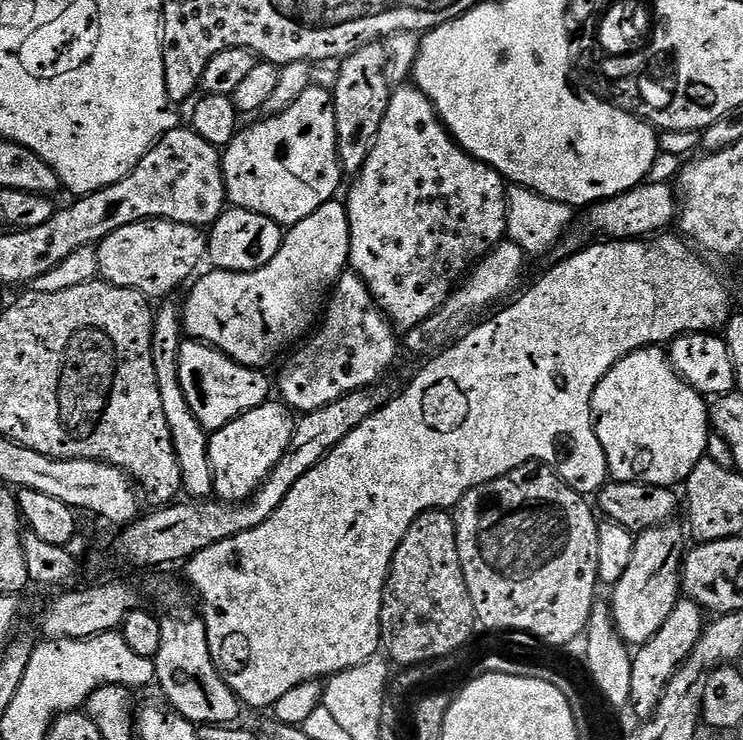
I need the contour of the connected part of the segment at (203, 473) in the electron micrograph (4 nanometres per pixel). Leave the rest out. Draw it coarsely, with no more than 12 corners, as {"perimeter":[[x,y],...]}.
{"perimeter":[[157,307],[152,357],[182,492],[216,491],[208,433],[178,378],[182,312]]}

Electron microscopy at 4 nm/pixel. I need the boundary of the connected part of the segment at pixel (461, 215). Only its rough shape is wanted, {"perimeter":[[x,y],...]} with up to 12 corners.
{"perimeter":[[408,82],[346,207],[397,329],[505,239],[504,177]]}

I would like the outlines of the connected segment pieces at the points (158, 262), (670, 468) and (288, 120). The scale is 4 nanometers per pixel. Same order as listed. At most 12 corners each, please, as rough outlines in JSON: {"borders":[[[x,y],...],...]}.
{"borders":[[[139,220],[95,245],[99,279],[168,298],[205,263],[192,224]],[[660,346],[592,395],[612,480],[680,486],[709,405]],[[333,93],[223,149],[228,204],[291,226],[338,196]]]}

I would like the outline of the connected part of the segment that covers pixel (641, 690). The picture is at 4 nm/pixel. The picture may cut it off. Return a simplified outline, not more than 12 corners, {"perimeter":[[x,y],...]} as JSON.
{"perimeter":[[684,596],[635,649],[630,708],[652,716],[705,627]]}

